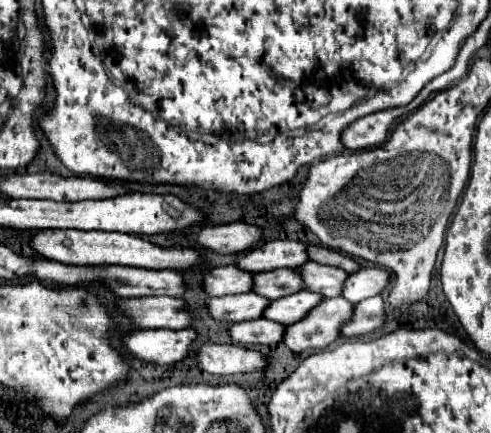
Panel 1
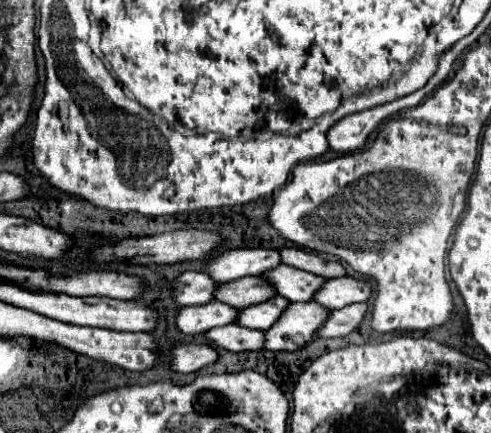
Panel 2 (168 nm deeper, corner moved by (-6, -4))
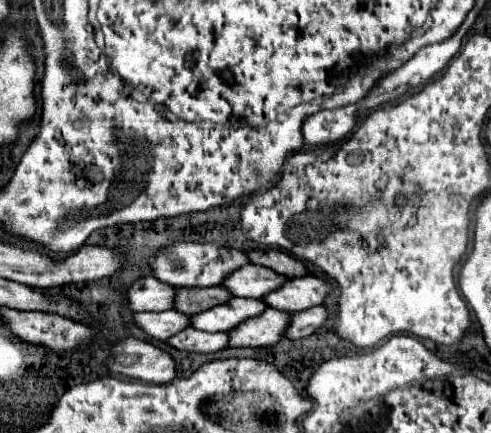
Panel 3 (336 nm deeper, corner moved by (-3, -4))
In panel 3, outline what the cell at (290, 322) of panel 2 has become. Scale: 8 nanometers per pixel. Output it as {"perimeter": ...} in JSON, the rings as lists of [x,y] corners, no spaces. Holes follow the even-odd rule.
{"perimeter":[[[266,309],[262,315],[244,321],[230,333],[230,347],[268,347],[284,339],[292,313]]]}

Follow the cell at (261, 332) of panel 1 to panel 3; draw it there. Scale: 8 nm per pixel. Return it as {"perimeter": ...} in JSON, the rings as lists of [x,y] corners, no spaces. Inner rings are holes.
{"perimeter":[[[188,327],[168,339],[166,343],[180,349],[180,351],[194,351],[194,353],[216,353],[220,349],[228,347],[230,333],[228,331],[218,331],[218,333],[206,333],[206,331],[196,331],[194,327]]]}

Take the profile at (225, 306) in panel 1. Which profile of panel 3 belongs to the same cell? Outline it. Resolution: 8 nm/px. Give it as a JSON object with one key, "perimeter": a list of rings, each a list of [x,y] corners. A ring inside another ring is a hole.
{"perimeter":[[[170,309],[162,313],[134,313],[134,323],[154,339],[166,341],[172,335],[190,327],[190,317],[176,309]]]}

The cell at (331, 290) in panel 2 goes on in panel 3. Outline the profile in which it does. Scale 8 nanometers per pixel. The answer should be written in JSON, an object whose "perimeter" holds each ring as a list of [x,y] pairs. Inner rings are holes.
{"perimeter":[[[308,275],[308,277],[288,279],[286,285],[266,295],[264,301],[270,307],[294,313],[294,311],[306,311],[308,307],[322,305],[322,301],[330,295],[330,291],[332,287],[326,279]]]}

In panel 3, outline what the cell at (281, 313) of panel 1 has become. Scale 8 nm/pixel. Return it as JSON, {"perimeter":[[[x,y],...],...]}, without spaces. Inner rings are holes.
{"perimeter":[[[234,297],[228,303],[208,309],[200,315],[192,315],[190,325],[202,331],[232,331],[240,323],[244,323],[250,317],[262,315],[268,309],[268,305],[262,299],[240,299]]]}

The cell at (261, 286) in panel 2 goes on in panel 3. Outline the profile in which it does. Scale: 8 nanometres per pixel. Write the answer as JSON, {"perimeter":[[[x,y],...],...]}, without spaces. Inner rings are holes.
{"perimeter":[[[224,285],[206,287],[206,289],[182,287],[176,289],[176,311],[182,311],[186,315],[196,315],[220,303],[226,303],[228,299],[232,299],[232,293]]]}

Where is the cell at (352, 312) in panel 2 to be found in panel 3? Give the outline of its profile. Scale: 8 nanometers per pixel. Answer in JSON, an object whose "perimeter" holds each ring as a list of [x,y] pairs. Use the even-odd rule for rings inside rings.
{"perimeter":[[[324,305],[306,309],[306,311],[298,311],[298,313],[292,315],[292,321],[290,321],[290,327],[286,331],[286,337],[288,339],[310,337],[324,325],[326,319],[328,319],[328,309]]]}

